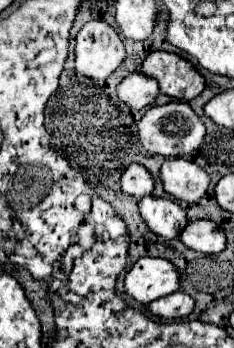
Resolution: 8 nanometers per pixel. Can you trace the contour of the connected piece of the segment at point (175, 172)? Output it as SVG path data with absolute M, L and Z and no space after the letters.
M166 159L160 177L168 195L188 203L202 199L210 185L210 175L188 159Z

